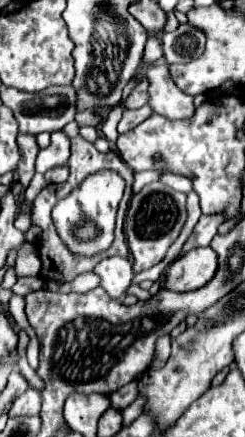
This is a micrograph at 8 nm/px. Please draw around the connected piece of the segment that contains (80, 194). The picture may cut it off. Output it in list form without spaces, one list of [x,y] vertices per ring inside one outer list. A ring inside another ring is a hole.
[[[99,171],[91,177],[87,177],[69,197],[61,199],[55,207],[53,207],[53,221],[57,227],[57,233],[61,235],[61,239],[69,245],[69,249],[75,255],[93,255],[99,251],[105,251],[111,243],[113,243],[113,229],[115,229],[115,211],[117,205],[123,197],[123,189],[125,189],[125,181],[119,173],[115,171]],[[81,217],[93,217],[93,223],[97,227],[97,239],[89,239],[89,241],[79,241],[73,235],[73,229],[79,225]]]

